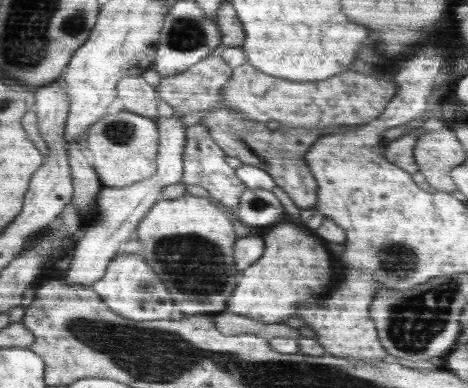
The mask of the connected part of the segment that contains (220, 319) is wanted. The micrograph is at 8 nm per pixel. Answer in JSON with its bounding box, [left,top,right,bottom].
[213,312,305,340]

